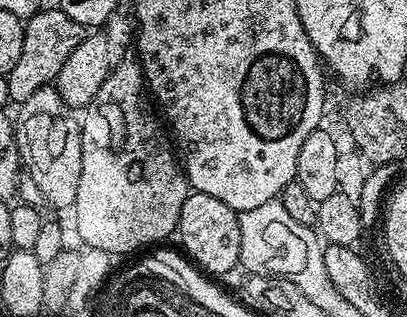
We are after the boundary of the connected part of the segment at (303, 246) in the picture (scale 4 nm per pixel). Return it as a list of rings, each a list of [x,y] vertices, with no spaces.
[[[280,199],[263,202],[263,206],[259,206],[257,210],[240,213],[239,242],[241,243],[240,267],[246,268],[244,270],[246,273],[254,276],[276,276],[290,282],[296,281],[298,279],[296,276],[302,275],[299,287],[305,295],[313,297],[314,300],[318,300],[331,287],[328,280],[321,278],[325,274],[325,249],[318,233],[313,228],[303,226],[303,222],[295,222],[295,218],[291,218],[291,214],[283,210]]]

